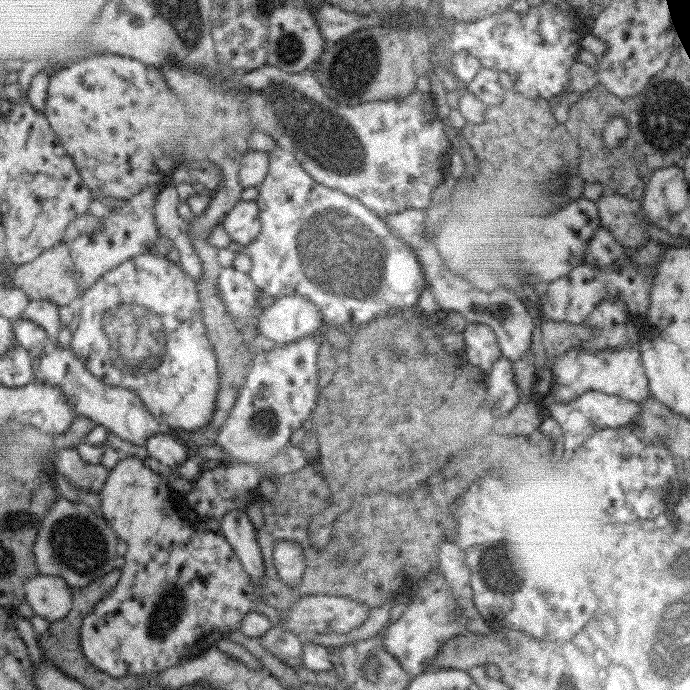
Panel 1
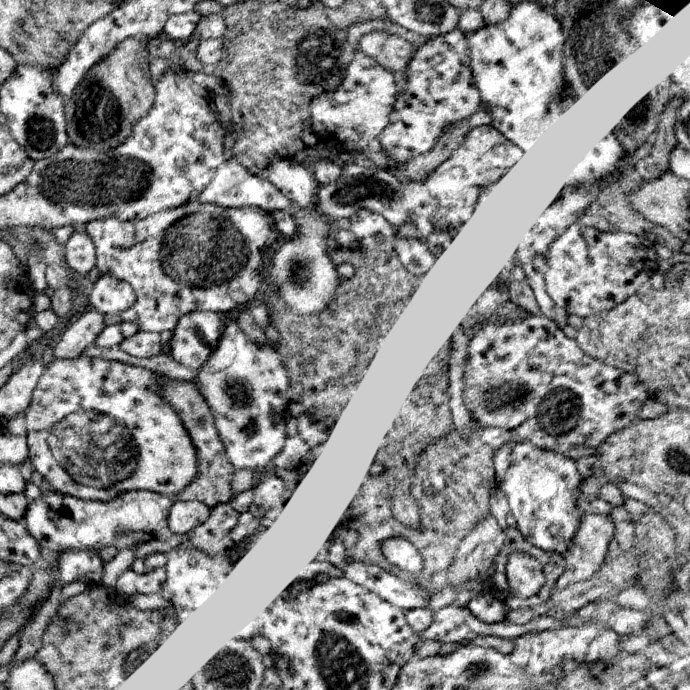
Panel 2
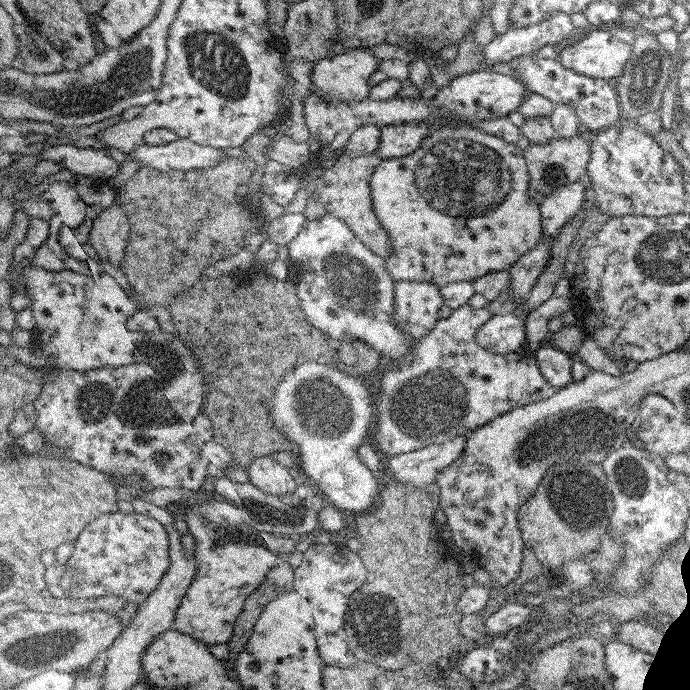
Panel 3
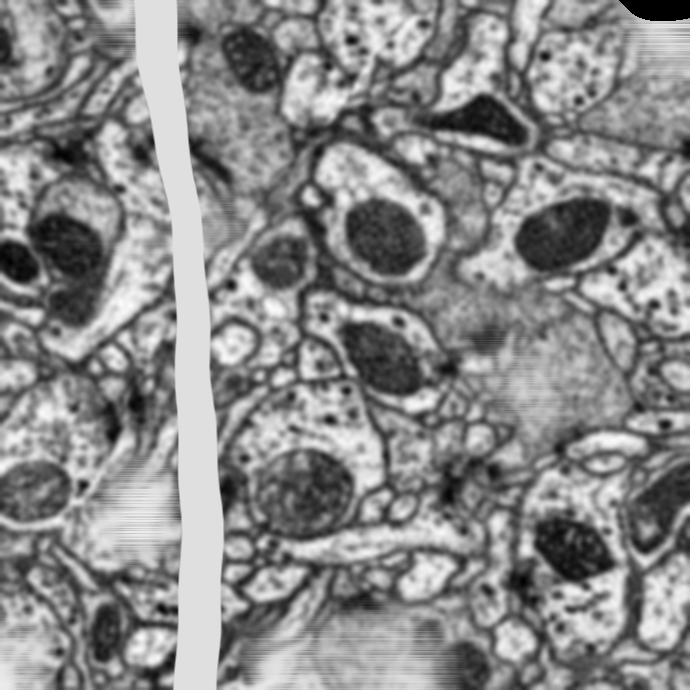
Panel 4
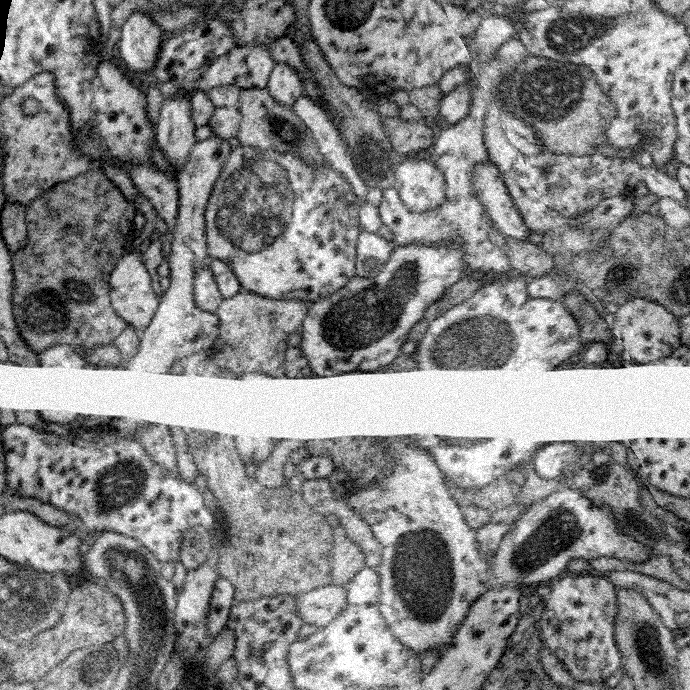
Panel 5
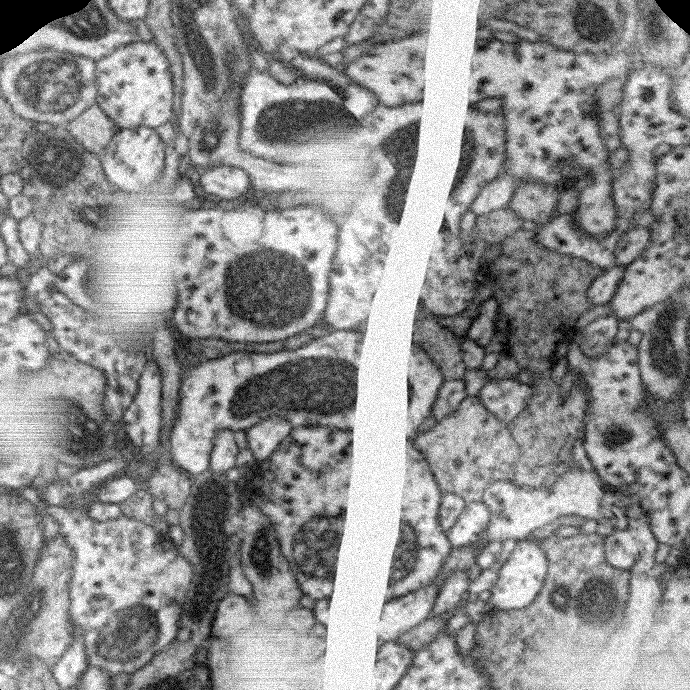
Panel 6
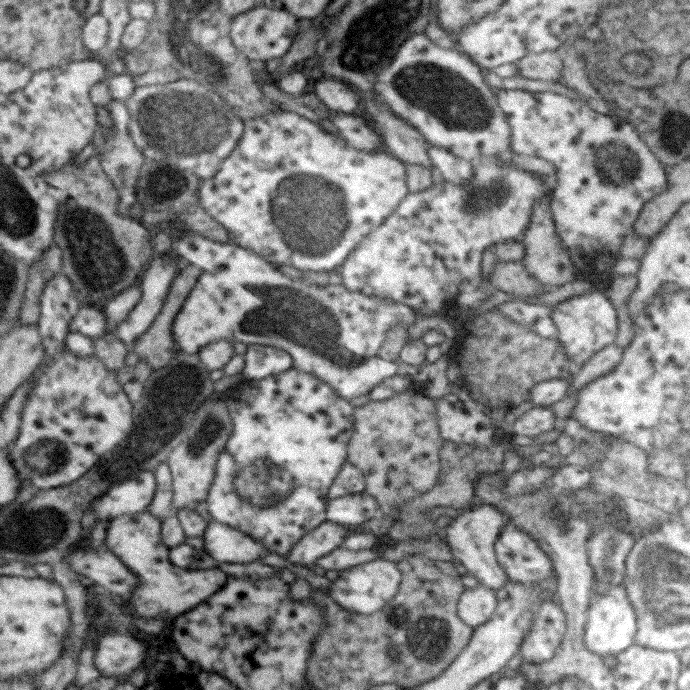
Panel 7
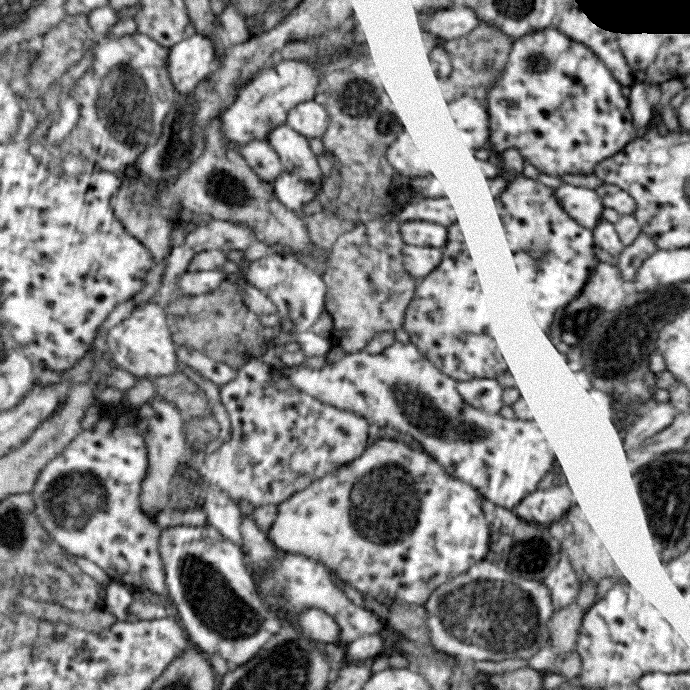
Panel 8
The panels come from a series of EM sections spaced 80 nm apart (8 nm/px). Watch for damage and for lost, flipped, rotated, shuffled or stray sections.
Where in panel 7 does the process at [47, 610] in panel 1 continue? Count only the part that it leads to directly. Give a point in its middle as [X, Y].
[475, 606]

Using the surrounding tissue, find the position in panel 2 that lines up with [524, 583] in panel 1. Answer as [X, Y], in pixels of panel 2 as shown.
[584, 408]

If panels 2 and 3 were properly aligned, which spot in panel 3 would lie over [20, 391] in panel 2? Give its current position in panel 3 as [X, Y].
[554, 212]

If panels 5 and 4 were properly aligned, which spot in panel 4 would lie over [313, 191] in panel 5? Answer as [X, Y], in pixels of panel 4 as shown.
[274, 439]

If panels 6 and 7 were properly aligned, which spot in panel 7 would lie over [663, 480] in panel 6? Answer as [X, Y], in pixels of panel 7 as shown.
[546, 599]

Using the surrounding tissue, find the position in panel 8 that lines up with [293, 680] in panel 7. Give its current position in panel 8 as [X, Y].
[536, 58]

